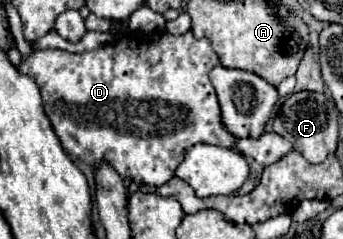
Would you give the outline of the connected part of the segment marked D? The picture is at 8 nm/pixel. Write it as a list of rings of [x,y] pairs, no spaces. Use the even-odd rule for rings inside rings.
[[[188,30],[180,36],[162,32],[152,36],[120,38],[110,46],[82,54],[48,48],[34,52],[20,64],[18,70],[36,80],[42,94],[44,112],[50,118],[54,132],[68,154],[80,158],[92,168],[108,162],[122,178],[130,178],[132,182],[162,186],[174,176],[174,170],[182,162],[182,156],[194,144],[234,148],[238,142],[238,138],[230,134],[222,124],[220,104],[208,78],[210,70],[216,64],[218,56],[212,50],[210,40],[196,38],[192,30]]]

